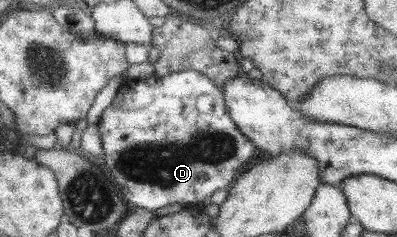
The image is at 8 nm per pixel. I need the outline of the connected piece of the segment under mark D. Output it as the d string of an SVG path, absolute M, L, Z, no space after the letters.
M185 70L165 77L152 74L143 81L126 81L119 95L114 99L112 106L109 106L104 111L99 127L103 136L102 149L105 154L105 164L111 172L111 176L118 182L118 185L120 184L122 194L124 194L128 202L131 202L136 207L151 211L170 206L170 204L207 203L216 190L229 190L236 179L244 173L246 162L250 162L256 156L257 146L245 134L242 134L230 114L223 88L219 87L213 79L197 70Z

